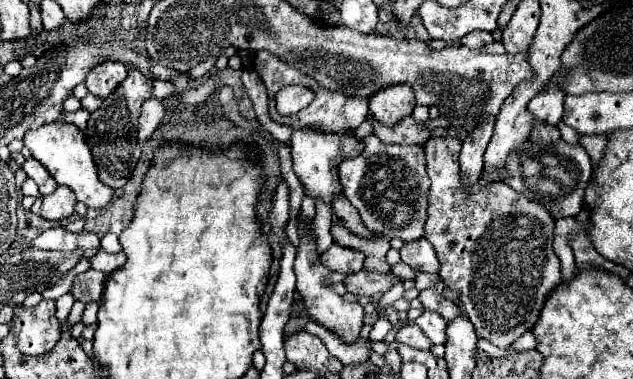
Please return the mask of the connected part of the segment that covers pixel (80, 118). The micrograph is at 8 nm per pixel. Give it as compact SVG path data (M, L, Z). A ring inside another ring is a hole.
M85 108L77 110L77 112L63 112L58 120L67 120L67 122L75 122L77 128L84 130L87 120L89 120L89 112Z

